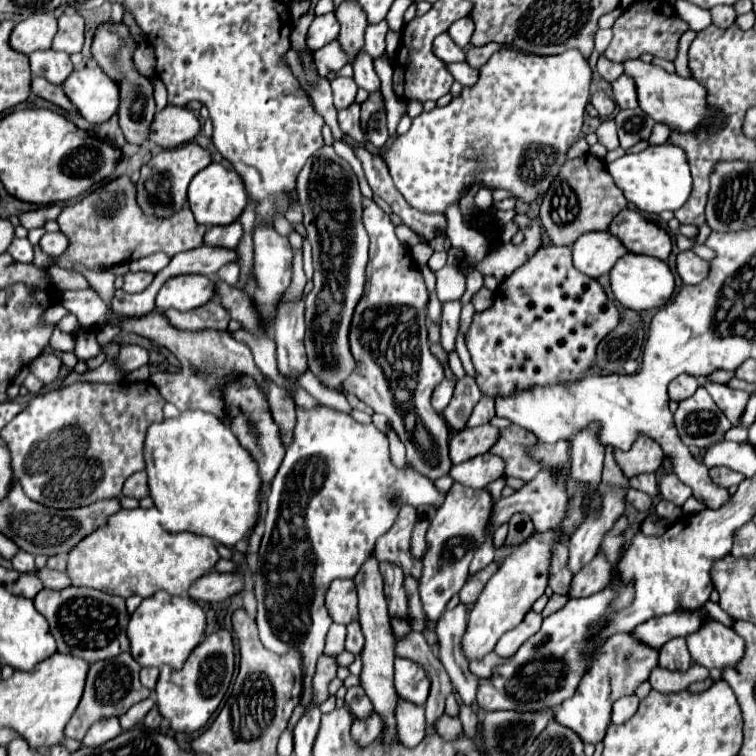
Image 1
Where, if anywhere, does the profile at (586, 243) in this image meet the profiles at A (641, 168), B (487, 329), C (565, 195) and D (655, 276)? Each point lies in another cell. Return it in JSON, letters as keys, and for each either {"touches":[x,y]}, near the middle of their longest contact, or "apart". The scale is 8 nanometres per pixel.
{"A":"apart","B":{"touches":[577,268]},"C":{"touches":[587,232]},"D":{"touches":[616,262]}}

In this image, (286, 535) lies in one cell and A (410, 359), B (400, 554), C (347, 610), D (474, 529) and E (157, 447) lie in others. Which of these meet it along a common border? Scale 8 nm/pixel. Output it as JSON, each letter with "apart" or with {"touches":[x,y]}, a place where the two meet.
{"A":{"touches":[419,472]},"B":{"touches":[392,523]},"C":{"touches":[326,593]},"D":{"touches":[443,502]},"E":{"touches":[263,508]}}

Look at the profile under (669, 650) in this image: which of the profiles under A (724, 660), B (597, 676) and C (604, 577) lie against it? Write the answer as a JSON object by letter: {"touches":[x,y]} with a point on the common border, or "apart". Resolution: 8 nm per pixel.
{"A":{"touches":[688,650]},"B":{"touches":[658,657]},"C":"apart"}

